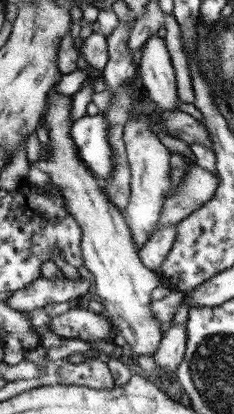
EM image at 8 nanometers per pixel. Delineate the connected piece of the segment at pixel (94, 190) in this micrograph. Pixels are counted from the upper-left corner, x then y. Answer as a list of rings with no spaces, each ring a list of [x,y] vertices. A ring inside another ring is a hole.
[[[51,90],[43,124],[48,128],[52,153],[49,158],[40,158],[29,166],[29,181],[40,188],[48,184],[60,188],[70,213],[83,229],[82,255],[84,266],[94,275],[93,295],[105,305],[106,314],[116,324],[119,342],[125,352],[134,357],[151,354],[155,358],[164,334],[161,333],[163,323],[152,310],[151,294],[165,282],[159,272],[144,265],[126,216],[103,187],[104,180],[97,178],[81,160],[72,135],[75,123],[72,119],[73,101],[73,95],[58,94]]]

